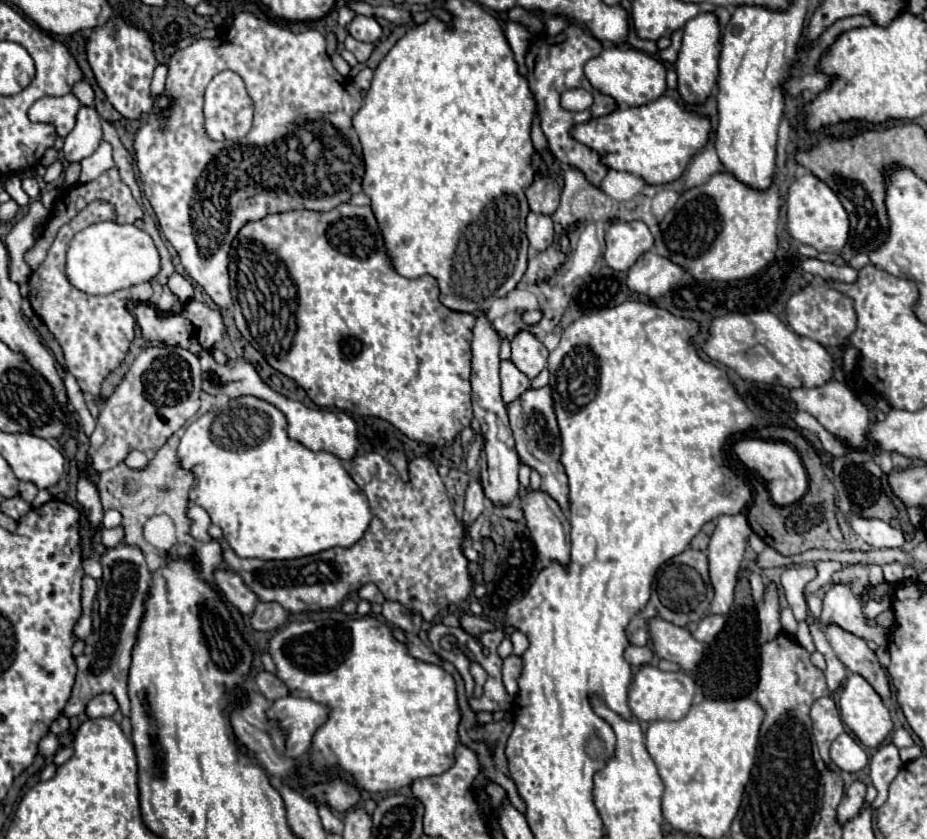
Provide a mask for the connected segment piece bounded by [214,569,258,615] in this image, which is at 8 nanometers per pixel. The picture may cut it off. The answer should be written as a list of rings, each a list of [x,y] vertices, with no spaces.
[[[216,569],[214,571],[214,583],[222,591],[222,595],[226,597],[226,601],[230,601],[232,605],[236,605],[240,609],[240,613],[250,615],[254,611],[254,605],[258,603],[258,599],[242,583],[242,579],[240,579],[238,573],[234,573],[232,569]]]

